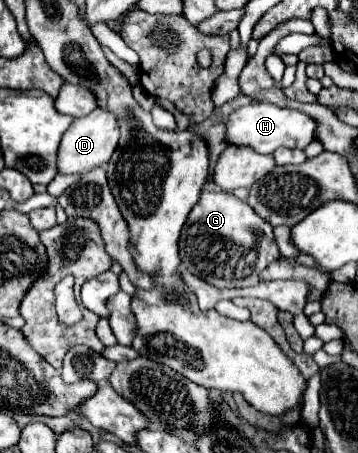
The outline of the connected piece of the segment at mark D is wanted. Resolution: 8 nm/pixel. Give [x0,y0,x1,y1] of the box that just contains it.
[57,108,119,174]

